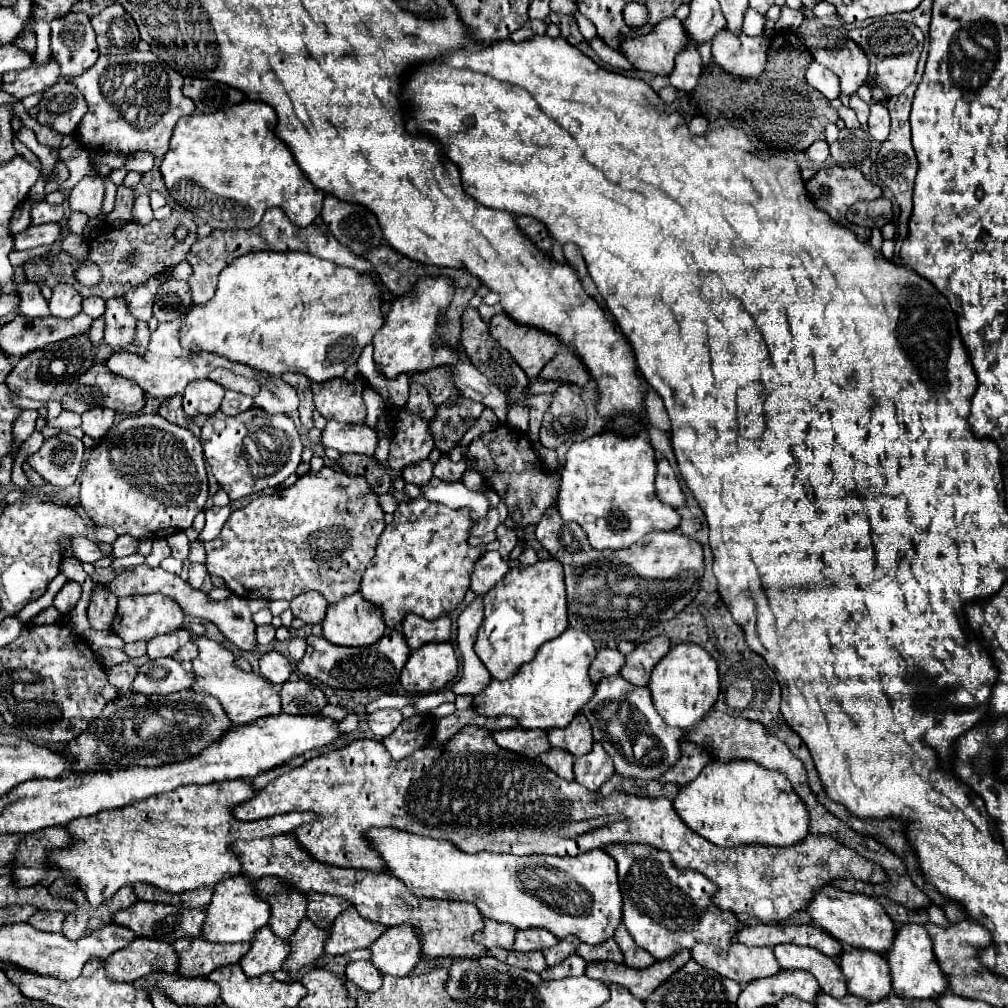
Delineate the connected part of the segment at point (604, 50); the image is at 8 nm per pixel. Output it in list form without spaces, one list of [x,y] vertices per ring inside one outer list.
[[[599,36],[590,40],[589,44],[603,63],[622,70],[636,70],[623,55],[607,46]]]

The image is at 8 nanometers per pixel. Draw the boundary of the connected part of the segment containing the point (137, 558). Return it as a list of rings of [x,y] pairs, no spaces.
[[[135,553],[123,558],[114,558],[112,560],[111,568],[118,569],[119,567],[129,568],[131,566],[137,566],[140,564],[143,564],[145,561],[145,558],[139,554]]]

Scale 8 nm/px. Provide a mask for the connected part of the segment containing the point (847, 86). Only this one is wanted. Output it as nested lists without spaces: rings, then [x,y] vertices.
[[[831,16],[831,18],[805,18],[801,26],[809,26],[811,30],[807,30],[805,34],[801,34],[801,40],[805,40],[809,52],[813,54],[813,58],[827,66],[829,70],[833,70],[839,78],[841,78],[841,94],[851,96],[857,92],[859,86],[865,84],[867,80],[867,72],[869,72],[869,58],[865,56],[865,52],[849,38],[847,28],[843,26],[843,20],[839,16]]]

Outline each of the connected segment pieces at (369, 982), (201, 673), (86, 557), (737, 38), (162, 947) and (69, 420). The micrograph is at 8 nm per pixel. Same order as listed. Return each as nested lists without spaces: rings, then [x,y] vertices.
[[[369,960],[349,962],[345,968],[345,976],[365,992],[375,992],[381,986],[381,972],[373,970],[373,966],[369,966]]]
[[[201,636],[195,638],[195,644],[199,646],[199,656],[193,660],[193,672],[197,674],[197,686],[193,686],[193,690],[207,690],[209,694],[217,696],[225,706],[229,718],[233,718],[235,726],[251,724],[265,716],[281,714],[281,698],[271,682],[267,682],[259,674],[237,670],[235,656],[229,650],[225,650],[219,642]]]
[[[73,538],[71,540],[71,546],[73,546],[73,556],[81,562],[97,562],[101,558],[113,558],[113,554],[105,554],[99,550],[97,544],[93,544],[89,538]]]
[[[723,28],[713,38],[713,58],[725,72],[753,78],[765,70],[769,44],[771,38],[767,34],[747,36],[745,32],[735,34]]]
[[[135,938],[125,950],[119,950],[117,954],[109,956],[109,962],[105,962],[105,974],[113,982],[133,982],[155,970],[167,974],[177,972],[177,954],[173,954],[173,946],[169,946],[167,942],[153,942],[149,938]]]
[[[63,410],[57,418],[57,428],[77,428],[81,424],[81,416],[77,416],[71,410]]]

